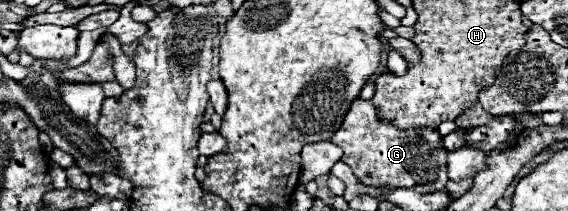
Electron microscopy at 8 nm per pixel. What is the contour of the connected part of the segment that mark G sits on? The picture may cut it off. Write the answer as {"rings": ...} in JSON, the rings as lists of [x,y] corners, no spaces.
{"rings":[[[362,98],[354,100],[342,128],[332,136],[332,142],[344,150],[342,162],[346,162],[354,176],[366,186],[412,188],[420,194],[432,194],[448,182],[448,152],[442,152],[436,132],[398,132],[398,128],[390,128],[390,124],[382,124],[374,114],[372,102]]]}

